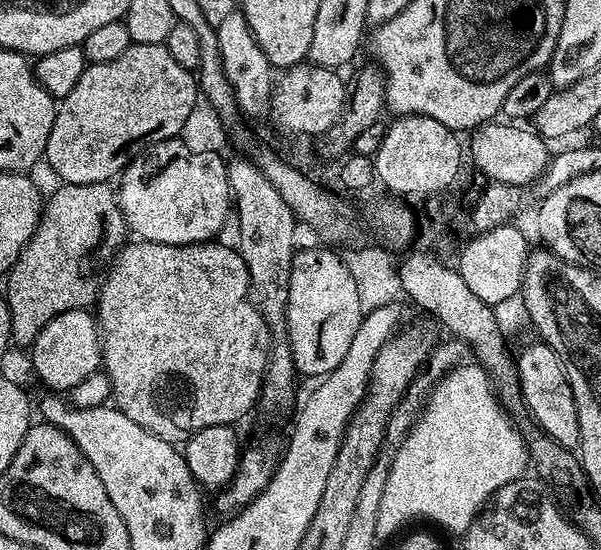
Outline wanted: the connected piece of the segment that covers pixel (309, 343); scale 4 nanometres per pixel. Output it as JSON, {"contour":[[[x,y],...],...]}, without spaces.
{"contour":[[[319,245],[297,251],[292,258],[286,337],[292,348],[292,360],[296,362],[297,372],[301,376],[323,377],[338,369],[366,314],[359,303],[358,288],[350,269],[337,252],[327,251],[324,247]]]}

